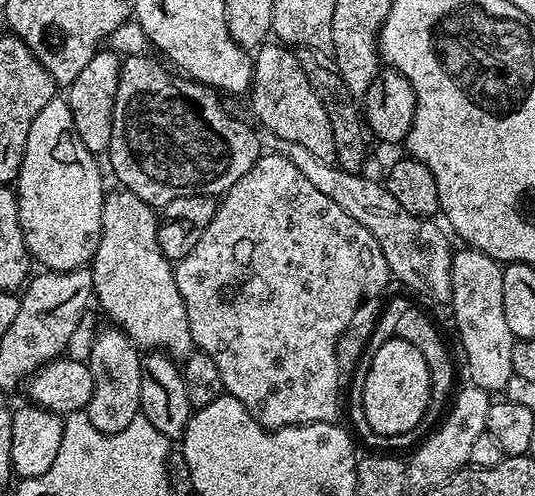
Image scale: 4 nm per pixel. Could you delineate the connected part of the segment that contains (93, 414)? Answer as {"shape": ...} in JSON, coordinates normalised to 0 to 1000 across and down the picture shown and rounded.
{"shape":[[[206,661],[183,675],[163,716],[163,730],[176,764],[176,788],[159,831],[166,837],[174,861],[193,875],[217,875],[219,869],[241,861],[241,853],[262,835],[264,821],[262,710],[226,663]]]}

